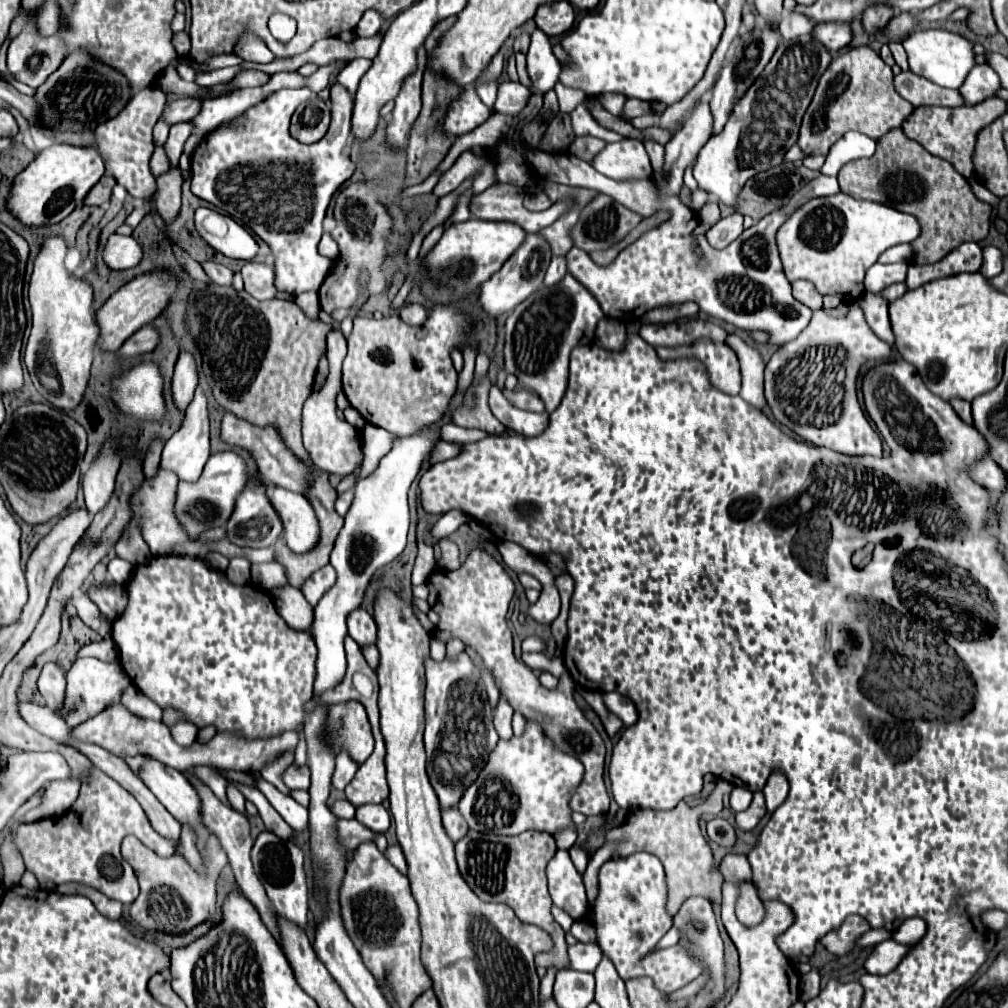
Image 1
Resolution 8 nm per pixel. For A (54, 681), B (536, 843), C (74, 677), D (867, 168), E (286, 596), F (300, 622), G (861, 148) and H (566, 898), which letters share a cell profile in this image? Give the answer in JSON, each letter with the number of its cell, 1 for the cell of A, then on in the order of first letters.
{"A":1,"B":2,"C":3,"D":4,"E":5,"F":5,"G":6,"H":7}

